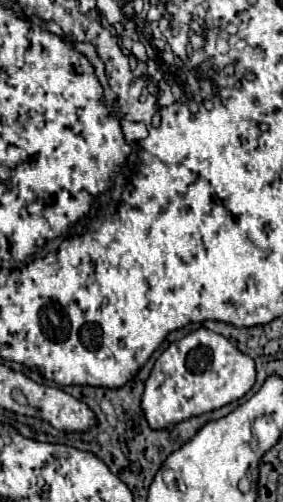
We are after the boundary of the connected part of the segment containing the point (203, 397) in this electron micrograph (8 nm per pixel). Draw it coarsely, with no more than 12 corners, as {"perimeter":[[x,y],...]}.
{"perimeter":[[199,328],[145,382],[151,428],[239,400],[253,358]]}

